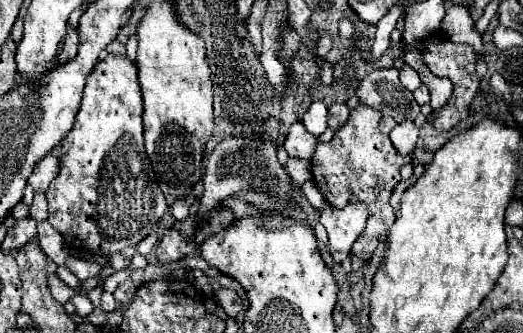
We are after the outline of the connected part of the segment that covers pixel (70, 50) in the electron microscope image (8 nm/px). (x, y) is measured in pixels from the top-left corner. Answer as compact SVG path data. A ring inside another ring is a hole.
M68 27L68 35L66 35L66 41L58 53L58 63L62 61L68 61L68 59L74 59L76 57L76 51L78 51L78 33L74 27Z

